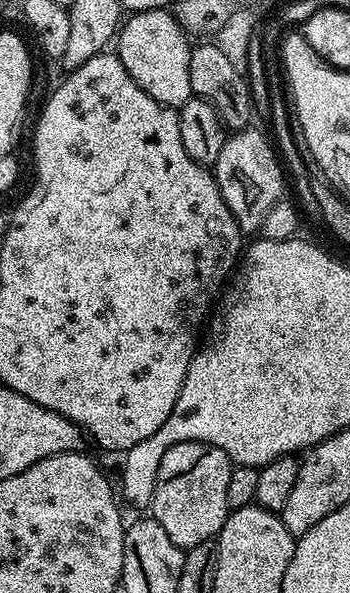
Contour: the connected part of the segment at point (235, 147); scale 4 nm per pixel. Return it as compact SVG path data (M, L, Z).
M236 130L228 134L224 138L221 153L217 153L217 161L213 165L217 189L225 205L229 205L229 213L233 213L240 231L244 233L258 232L262 228L265 213L269 213L274 203L284 198L284 164L272 140L266 134L263 136L261 132L251 130Z

